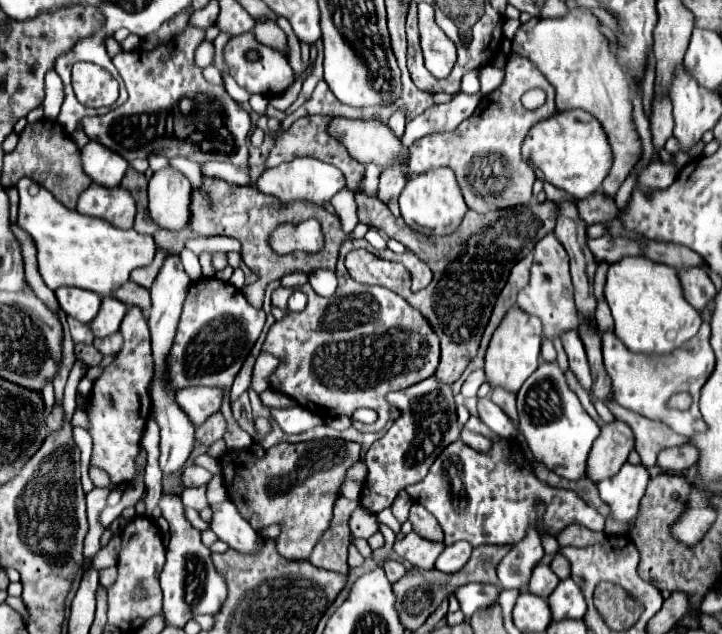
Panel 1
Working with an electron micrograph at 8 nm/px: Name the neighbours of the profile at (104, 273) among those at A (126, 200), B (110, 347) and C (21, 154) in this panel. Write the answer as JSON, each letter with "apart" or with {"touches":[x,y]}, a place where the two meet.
{"A":{"touches":[102,219]},"B":"apart","C":{"touches":[48,190]}}

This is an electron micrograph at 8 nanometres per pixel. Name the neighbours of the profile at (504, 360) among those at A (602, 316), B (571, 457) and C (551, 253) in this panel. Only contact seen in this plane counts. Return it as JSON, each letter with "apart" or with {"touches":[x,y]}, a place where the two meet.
{"A":"apart","B":{"touches":[529,376]},"C":{"touches":[533,315]}}

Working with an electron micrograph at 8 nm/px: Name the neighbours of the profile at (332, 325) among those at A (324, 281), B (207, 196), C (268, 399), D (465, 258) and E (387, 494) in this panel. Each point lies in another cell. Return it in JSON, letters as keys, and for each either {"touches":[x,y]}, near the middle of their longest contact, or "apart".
{"A":{"touches":[318,293]},"B":{"touches":[344,241]},"C":{"touches":[284,394]},"D":{"touches":[432,330]},"E":{"touches":[415,383]}}

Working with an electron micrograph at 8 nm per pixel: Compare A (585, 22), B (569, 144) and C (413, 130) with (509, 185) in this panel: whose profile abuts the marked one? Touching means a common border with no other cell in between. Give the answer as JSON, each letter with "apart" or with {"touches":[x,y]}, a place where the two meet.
{"A":{"touches":[543,75]},"B":{"touches":[523,142]},"C":{"touches":[448,131]}}

